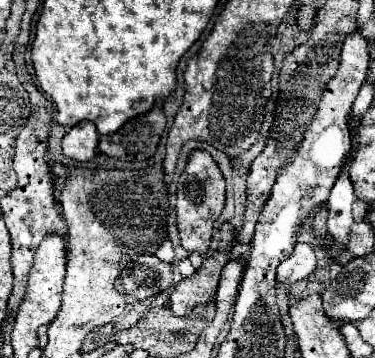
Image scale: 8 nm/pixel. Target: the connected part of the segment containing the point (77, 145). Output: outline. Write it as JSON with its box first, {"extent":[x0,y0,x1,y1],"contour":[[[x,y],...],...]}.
{"extent":[63,122,99,162],"contour":[[[79,122],[63,138],[63,154],[77,160],[89,162],[97,154],[99,134],[91,122]]]}

